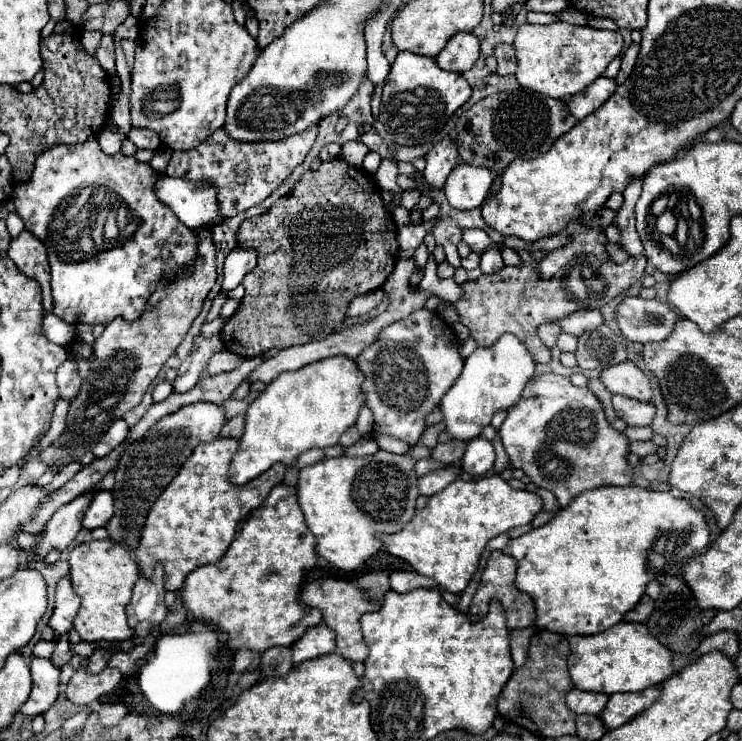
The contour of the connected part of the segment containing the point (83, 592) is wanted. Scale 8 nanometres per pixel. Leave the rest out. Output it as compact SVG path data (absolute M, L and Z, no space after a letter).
M89 541L77 545L69 553L69 579L73 591L81 599L81 607L73 621L75 629L79 631L83 641L125 641L133 637L133 629L127 625L125 607L131 599L131 589L139 579L137 563L133 561L131 553L117 545L115 541Z

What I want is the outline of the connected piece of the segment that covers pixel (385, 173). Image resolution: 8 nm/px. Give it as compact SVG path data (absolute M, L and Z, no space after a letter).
M381 161L381 167L377 169L377 173L375 173L375 177L377 177L377 183L379 183L379 187L383 189L383 191L393 191L393 193L399 193L399 195L403 195L403 189L399 187L399 183L397 183L397 165L393 163L393 161Z

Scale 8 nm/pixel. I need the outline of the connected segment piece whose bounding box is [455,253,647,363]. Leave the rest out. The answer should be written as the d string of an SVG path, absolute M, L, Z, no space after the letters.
M577 255L573 257L561 271L557 271L551 279L543 279L537 267L523 261L521 265L503 267L495 275L481 275L477 281L465 283L463 299L455 305L459 319L465 327L469 327L471 337L481 347L493 345L501 335L513 333L517 335L525 347L531 351L535 363L549 363L551 349L543 345L537 335L537 327L543 323L559 321L581 309L601 309L617 295L625 293L635 281L643 277L647 259L629 257L625 263L615 263L609 259L597 259L595 255Z

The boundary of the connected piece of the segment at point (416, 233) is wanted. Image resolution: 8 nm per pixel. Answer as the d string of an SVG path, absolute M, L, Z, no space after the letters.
M433 223L425 225L401 225L397 229L397 241L399 241L399 259L413 257L415 249L423 243L425 235L433 229Z

